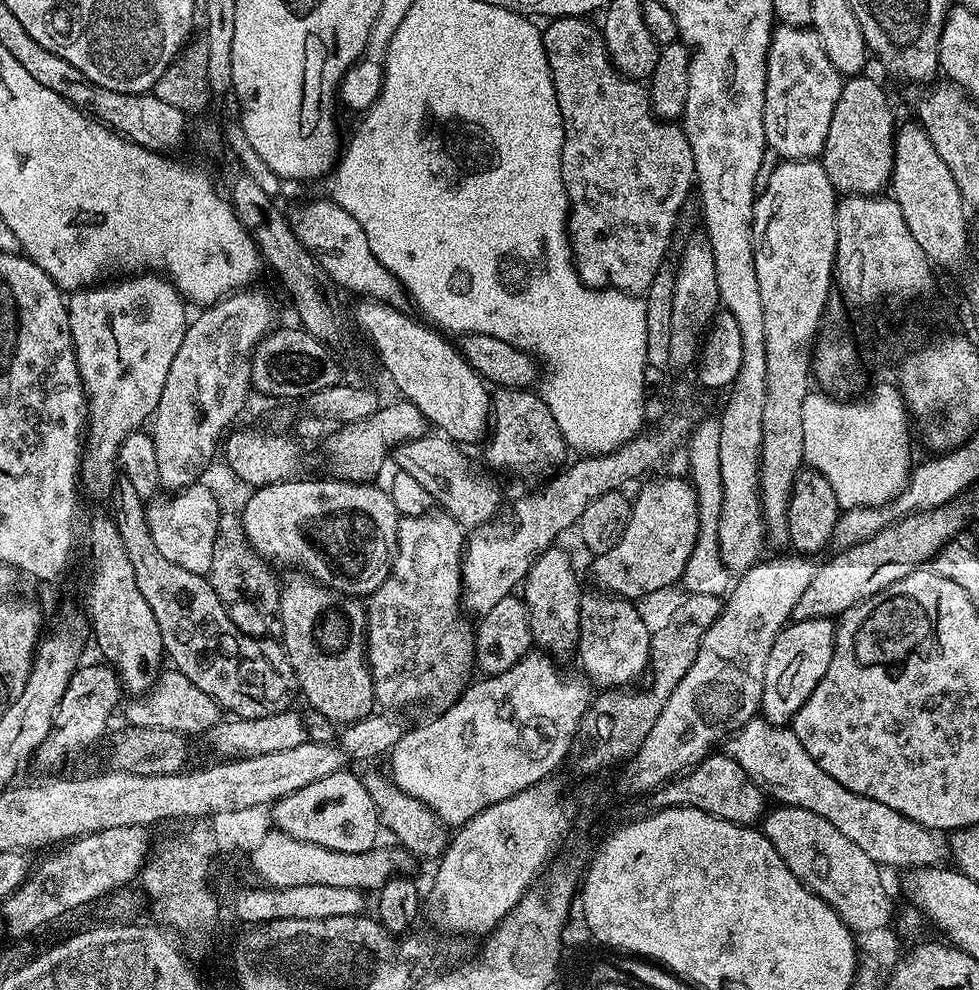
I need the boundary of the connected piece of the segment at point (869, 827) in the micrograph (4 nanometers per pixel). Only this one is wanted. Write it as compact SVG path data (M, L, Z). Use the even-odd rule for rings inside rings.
M757 718L746 722L733 736L729 736L726 741L726 754L746 770L746 774L753 782L760 787L760 791L772 796L781 805L789 808L805 808L814 810L814 814L822 814L834 830L839 830L841 834L846 834L850 842L863 850L871 858L873 865L885 864L888 868L900 868L899 870L911 870L914 868L935 868L943 865L950 856L950 840L943 831L935 828L927 828L902 814L898 810L890 810L890 806L882 806L882 802L874 802L862 794L854 794L854 790L846 790L842 782L834 782L810 754L806 754L802 742L792 733L791 727L772 724L770 721Z

